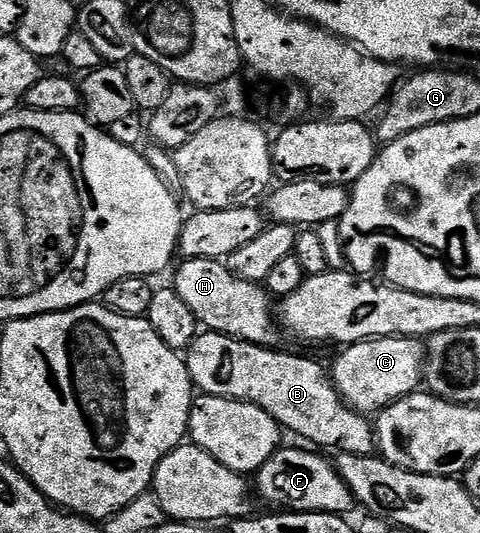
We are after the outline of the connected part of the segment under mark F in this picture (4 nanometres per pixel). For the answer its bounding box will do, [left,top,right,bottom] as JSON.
[254,448,354,516]

